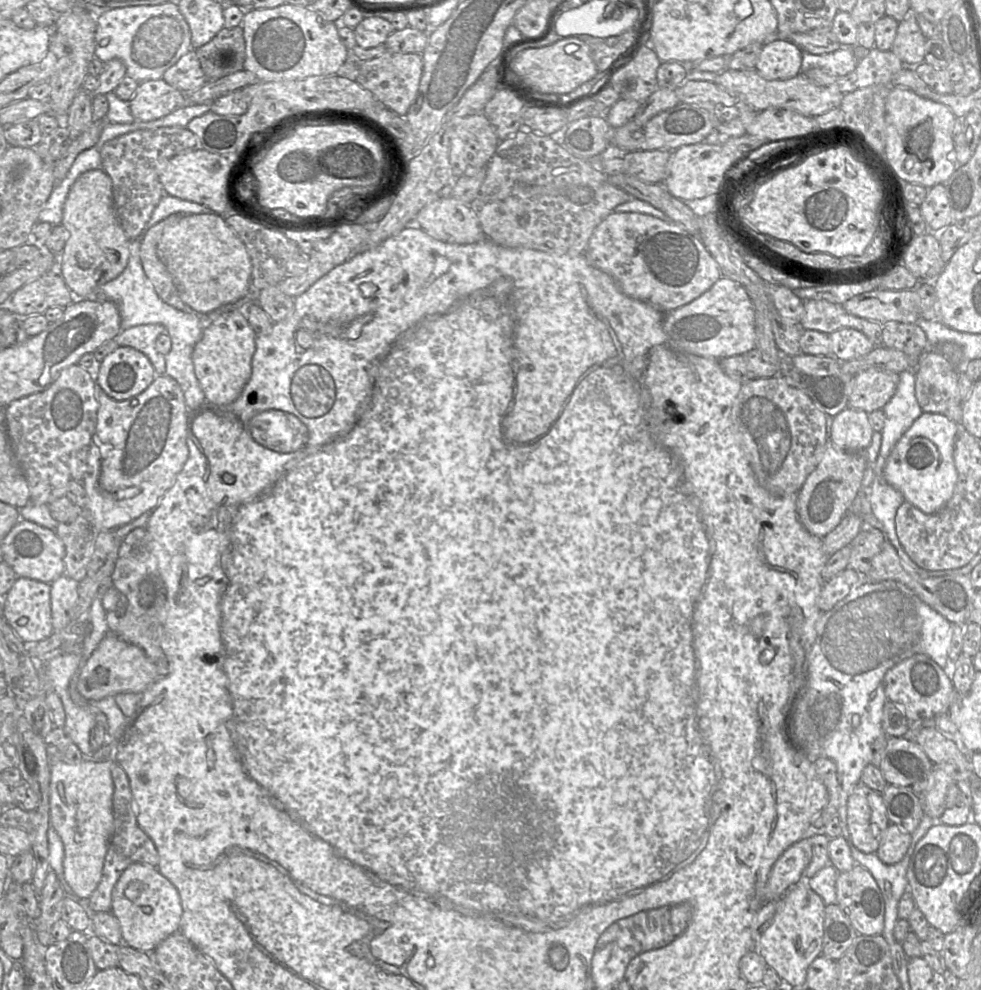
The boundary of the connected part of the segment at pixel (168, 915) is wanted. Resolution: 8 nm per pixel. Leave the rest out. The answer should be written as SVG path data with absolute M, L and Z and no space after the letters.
M134 863L113 889L111 913L120 923L122 944L151 953L168 936L180 932L183 908L177 888L156 867Z

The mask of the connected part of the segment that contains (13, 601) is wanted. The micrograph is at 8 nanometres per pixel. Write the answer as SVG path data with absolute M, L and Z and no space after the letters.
M19 577L4 596L2 616L26 644L48 638L54 630L51 584Z

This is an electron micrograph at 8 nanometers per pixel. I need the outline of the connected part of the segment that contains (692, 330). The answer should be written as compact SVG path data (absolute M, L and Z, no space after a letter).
M723 276L698 298L664 313L663 328L675 345L706 358L720 360L756 348L753 303L742 285Z

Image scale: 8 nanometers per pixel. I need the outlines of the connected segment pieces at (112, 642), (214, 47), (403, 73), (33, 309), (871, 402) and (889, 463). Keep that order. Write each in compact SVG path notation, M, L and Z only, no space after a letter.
M109 631L82 668L77 689L87 700L100 700L123 692L143 693L159 679L157 666L141 648Z
M223 27L212 40L196 49L196 54L207 81L243 70L246 58L243 27Z
M386 51L379 57L359 63L356 81L372 92L385 107L399 116L405 116L416 99L422 70L421 54Z
M47 272L17 290L5 307L9 312L24 318L44 314L51 307L65 308L71 303L73 298L62 276Z
M879 369L862 371L852 378L848 407L868 414L882 409L896 392L899 373Z
M923 412L898 440L886 461L886 481L926 514L941 510L954 493L958 480L953 459L957 428L958 423L945 415Z

